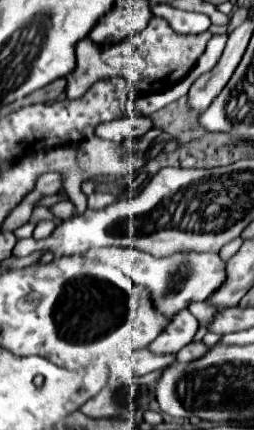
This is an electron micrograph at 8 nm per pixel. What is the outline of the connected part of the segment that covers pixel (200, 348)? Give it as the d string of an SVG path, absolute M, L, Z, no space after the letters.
M193 341L189 345L185 345L179 353L177 353L177 363L191 363L201 359L205 353L209 351L209 347L203 341Z

